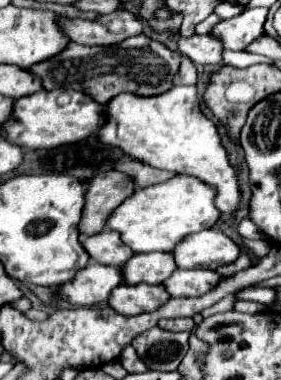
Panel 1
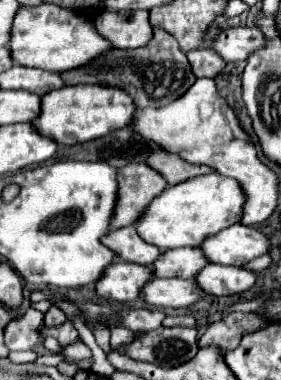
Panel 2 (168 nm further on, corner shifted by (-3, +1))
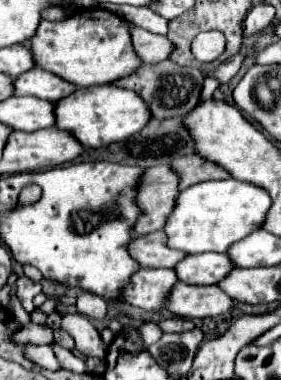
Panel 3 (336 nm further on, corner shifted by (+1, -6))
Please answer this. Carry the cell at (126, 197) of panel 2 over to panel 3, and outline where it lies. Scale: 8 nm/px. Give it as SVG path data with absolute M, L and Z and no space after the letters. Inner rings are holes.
M156 165L150 167L142 183L138 187L138 207L142 209L142 215L134 227L138 235L148 235L152 231L160 231L172 213L172 207L176 205L176 197L180 193L180 175L172 171L168 165Z

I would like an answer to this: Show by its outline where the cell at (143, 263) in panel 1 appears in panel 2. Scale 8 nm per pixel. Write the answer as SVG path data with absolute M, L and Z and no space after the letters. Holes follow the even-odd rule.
M174 248L162 252L152 270L158 278L194 278L206 264L200 248Z

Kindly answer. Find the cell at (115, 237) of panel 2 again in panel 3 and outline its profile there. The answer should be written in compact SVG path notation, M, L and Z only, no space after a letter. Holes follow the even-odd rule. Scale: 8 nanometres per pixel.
M156 231L144 237L136 237L130 243L130 255L140 263L140 267L176 267L186 253L170 249L166 245L164 231Z

